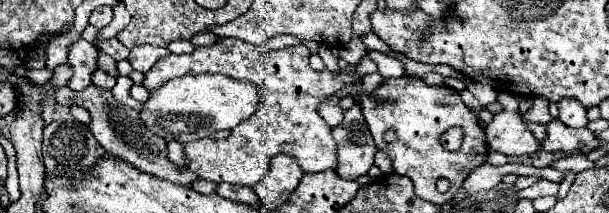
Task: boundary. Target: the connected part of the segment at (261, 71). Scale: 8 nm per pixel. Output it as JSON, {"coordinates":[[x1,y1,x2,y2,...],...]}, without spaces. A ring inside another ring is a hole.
{"coordinates":[[217,39,213,45,195,47,193,53,187,53,187,55,173,55,171,53,169,57,163,57,161,61,157,61,157,65,153,65,153,69,149,73,145,73,143,85,147,89,157,89,161,83,165,83,173,77,197,75,197,73,221,73,221,75,227,75,227,77,233,77,233,79,239,79,239,81,249,81,255,87,259,87,261,103,259,103,257,111,249,119,245,119,237,127,233,127,233,131,227,139,213,141,213,139,207,137,207,139,200,139,185,145,185,151,187,151,187,157,189,157,189,169,193,173,197,173,201,179,207,179,207,181,213,181,213,183,227,181,227,183,233,183,233,185,253,187,265,175,269,161,279,153,293,155,299,163,299,167,305,173,319,173,319,171,327,171,327,169,337,167,335,141,331,137,331,129,327,127,327,123,317,113,317,107,323,101,327,101,329,97,333,97,347,83,353,83,353,67,347,67,345,71,339,73,339,77,335,77,329,71,313,71,309,67,309,55,311,53,305,45,283,47,279,51,273,51,267,45,251,45,251,43,245,43,241,39]]}

